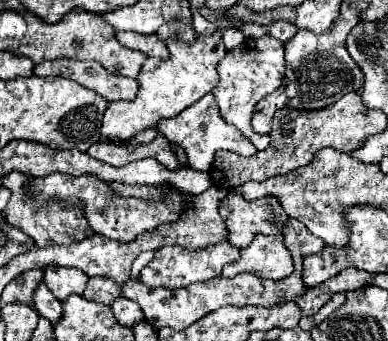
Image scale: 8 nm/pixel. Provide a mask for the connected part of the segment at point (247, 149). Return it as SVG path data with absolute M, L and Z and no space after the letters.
M205 94L199 102L195 102L193 106L189 106L187 110L183 110L175 118L159 120L155 124L155 128L169 142L175 142L175 144L179 144L179 146L185 148L185 154L189 158L189 166L193 170L209 170L211 164L213 164L213 156L215 156L217 150L231 150L231 152L237 152L241 156L251 156L253 152L257 152L255 146L245 136L241 136L241 132L235 126L227 124L219 116L219 110L217 110L217 104L213 100L213 94Z

